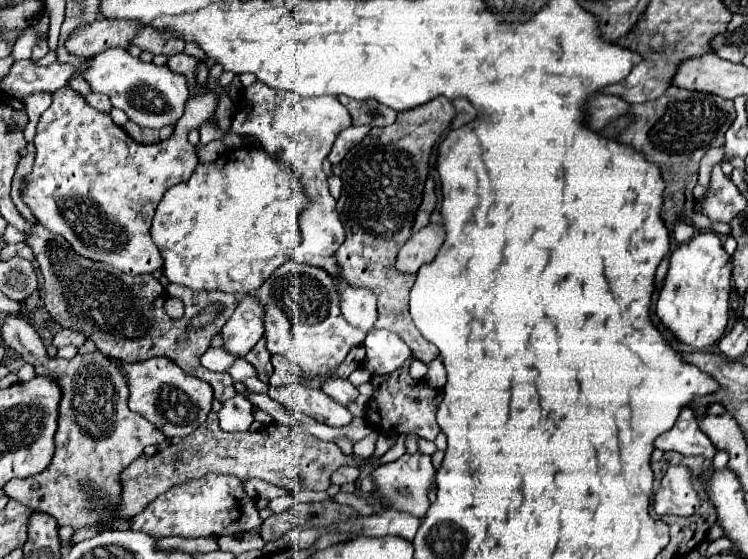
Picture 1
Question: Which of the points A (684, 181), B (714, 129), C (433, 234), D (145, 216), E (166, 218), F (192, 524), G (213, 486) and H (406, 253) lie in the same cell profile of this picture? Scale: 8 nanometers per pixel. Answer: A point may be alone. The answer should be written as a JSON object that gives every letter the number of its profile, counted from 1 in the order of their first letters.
{"A":1,"B":1,"C":2,"D":3,"E":4,"F":5,"G":5,"H":2}

